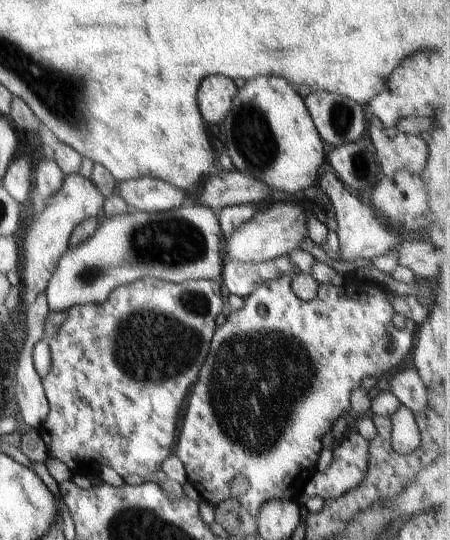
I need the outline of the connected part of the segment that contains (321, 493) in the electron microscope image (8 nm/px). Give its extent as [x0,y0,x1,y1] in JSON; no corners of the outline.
[298,432,370,505]

